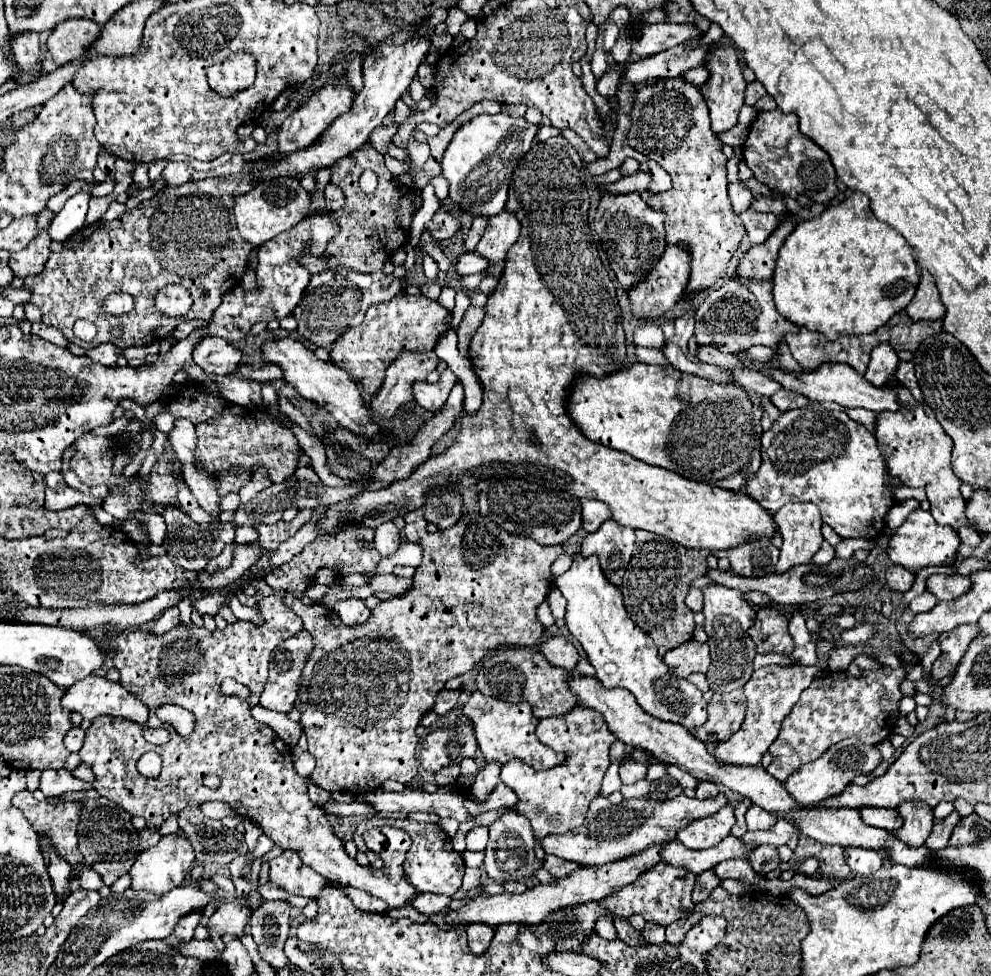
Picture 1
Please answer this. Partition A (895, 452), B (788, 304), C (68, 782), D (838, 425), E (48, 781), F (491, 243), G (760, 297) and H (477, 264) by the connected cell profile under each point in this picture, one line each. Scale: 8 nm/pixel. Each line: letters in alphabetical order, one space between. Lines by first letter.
A
B
C E
D
F
G
H

